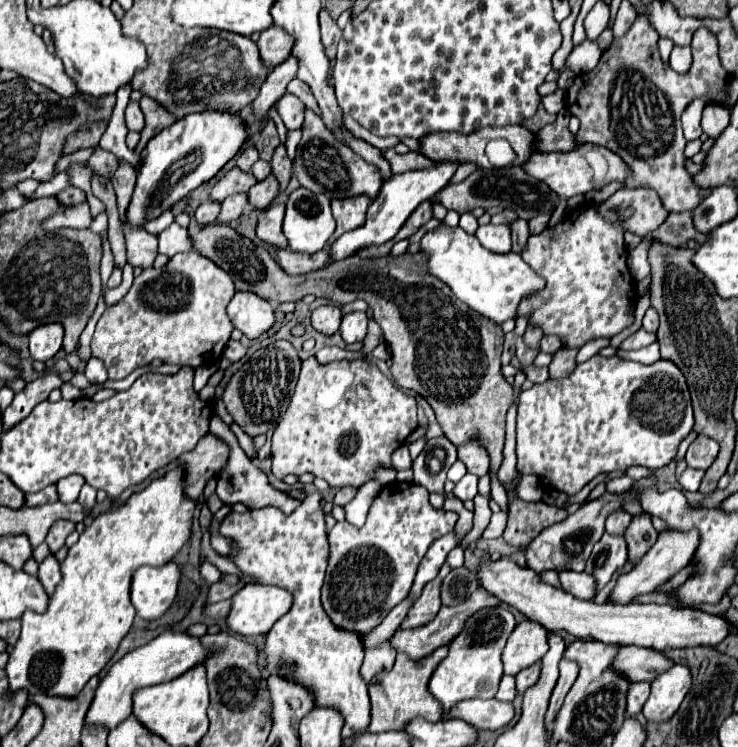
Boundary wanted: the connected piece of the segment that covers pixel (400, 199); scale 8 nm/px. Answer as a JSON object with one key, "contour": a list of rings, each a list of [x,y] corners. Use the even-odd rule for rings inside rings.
{"contour":[[[440,162],[440,164],[434,164],[434,166],[424,168],[424,170],[412,170],[412,172],[404,172],[404,174],[396,174],[396,176],[388,178],[380,190],[380,196],[368,208],[366,224],[358,230],[352,230],[352,232],[340,236],[340,240],[336,240],[336,244],[332,244],[328,248],[328,252],[332,252],[332,258],[344,260],[344,258],[356,254],[364,246],[384,244],[384,242],[392,240],[396,236],[396,232],[400,230],[400,226],[406,222],[406,218],[414,212],[414,208],[418,204],[422,204],[424,200],[430,200],[436,192],[440,192],[440,188],[448,186],[456,168],[458,168],[458,164]]]}

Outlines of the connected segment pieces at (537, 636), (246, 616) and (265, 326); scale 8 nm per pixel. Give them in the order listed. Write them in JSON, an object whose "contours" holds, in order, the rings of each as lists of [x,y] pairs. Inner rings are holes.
{"contours":[[[[532,620],[520,622],[510,634],[502,652],[504,674],[516,676],[520,670],[536,664],[548,652],[548,632]]],[[[246,584],[232,598],[232,612],[228,616],[230,632],[238,636],[266,634],[280,616],[292,608],[292,594],[280,586]]],[[[236,292],[228,304],[228,318],[250,340],[266,334],[276,322],[272,302],[260,300],[254,292]]]]}

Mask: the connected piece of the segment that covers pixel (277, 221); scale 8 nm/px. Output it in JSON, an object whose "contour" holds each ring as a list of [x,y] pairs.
{"contour":[[[272,204],[268,210],[264,210],[258,218],[256,236],[276,248],[288,248],[284,234],[282,234],[282,218],[284,218],[284,204]]]}

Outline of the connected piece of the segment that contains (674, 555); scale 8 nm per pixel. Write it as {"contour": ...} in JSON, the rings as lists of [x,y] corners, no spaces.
{"contour":[[[696,528],[692,530],[686,530],[686,532],[678,532],[678,530],[672,530],[672,532],[664,532],[658,536],[656,544],[650,548],[650,552],[646,552],[640,560],[640,564],[628,572],[628,574],[622,574],[616,582],[616,588],[612,592],[612,602],[614,604],[630,604],[632,598],[640,596],[640,594],[648,594],[648,592],[654,592],[664,580],[668,580],[668,576],[672,576],[672,572],[678,572],[680,568],[684,568],[684,564],[690,564],[690,560],[694,558],[694,552],[700,544],[700,532]]]}

